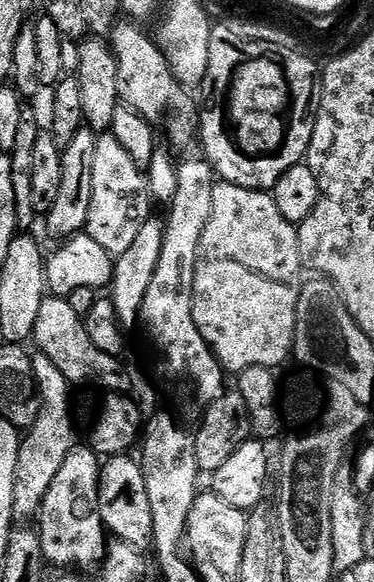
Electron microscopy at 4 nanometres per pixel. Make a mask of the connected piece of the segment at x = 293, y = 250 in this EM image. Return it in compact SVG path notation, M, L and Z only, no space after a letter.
M219 181L213 187L213 203L209 207L209 219L205 223L205 231L201 231L201 239L197 247L197 259L193 271L193 283L191 284L191 310L193 311L193 323L197 323L197 331L205 339L205 343L215 352L215 357L223 364L224 370L232 374L239 374L249 367L269 367L278 370L279 365L287 361L287 356L292 356L296 348L295 320L297 319L297 303L299 302L299 290L301 280L299 276L305 273L303 258L299 256L299 233L296 226L277 211L275 198L270 192L258 189L246 189L240 185L230 185L227 181Z

